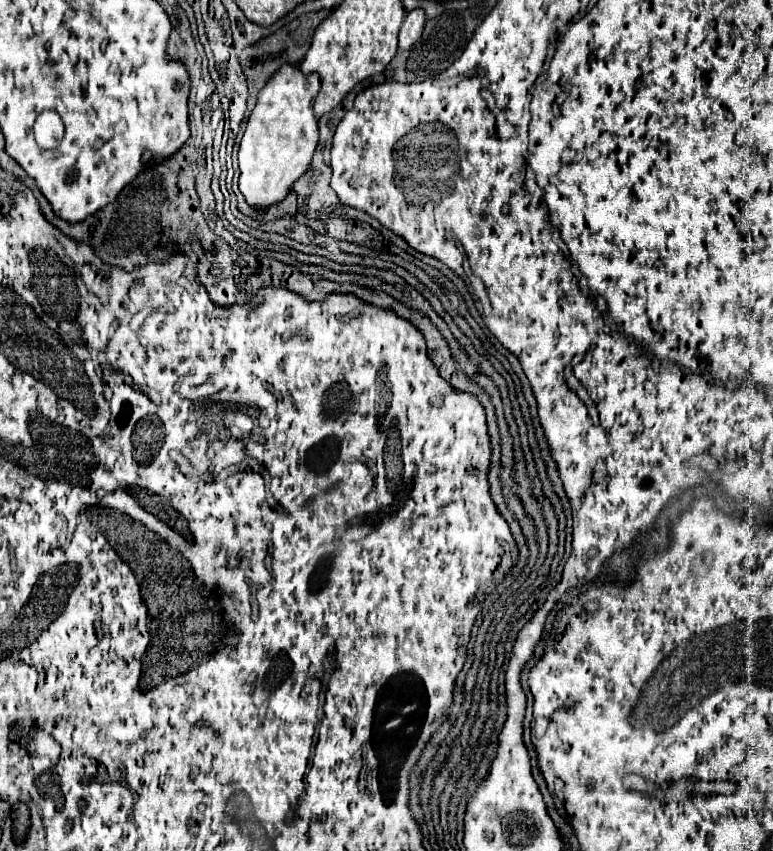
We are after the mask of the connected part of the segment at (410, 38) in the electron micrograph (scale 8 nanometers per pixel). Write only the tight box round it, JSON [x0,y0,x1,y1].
[398,9,426,51]

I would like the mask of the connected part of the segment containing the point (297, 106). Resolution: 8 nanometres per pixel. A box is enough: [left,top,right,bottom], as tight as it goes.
[238,65,318,207]

